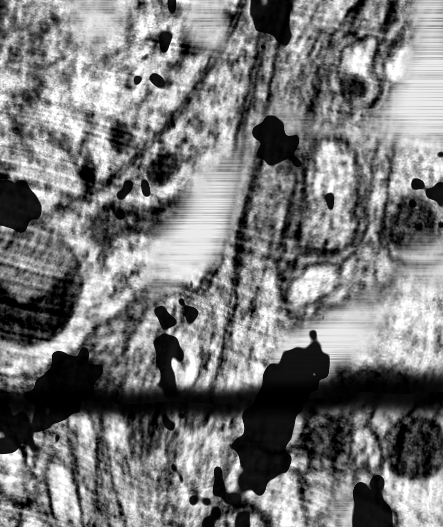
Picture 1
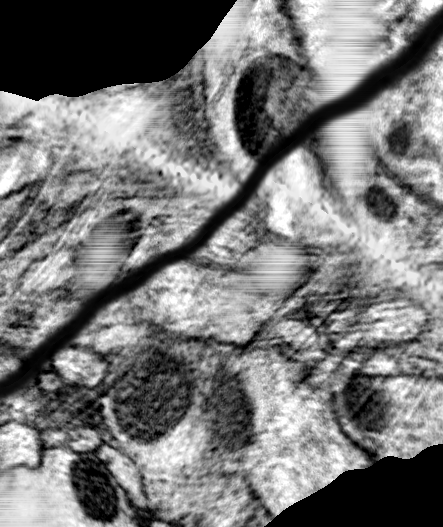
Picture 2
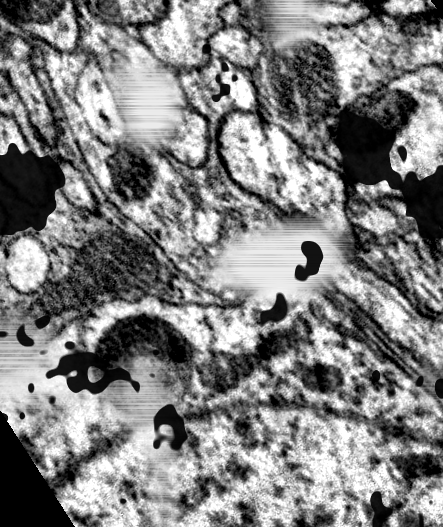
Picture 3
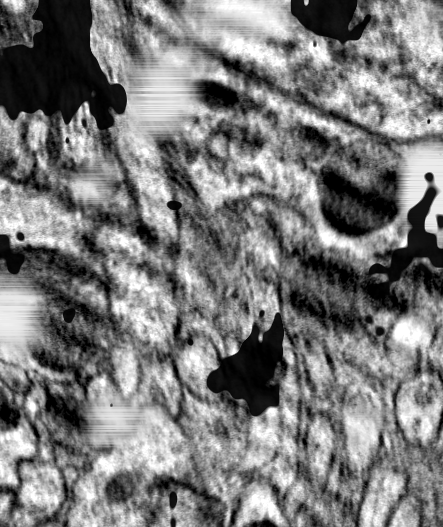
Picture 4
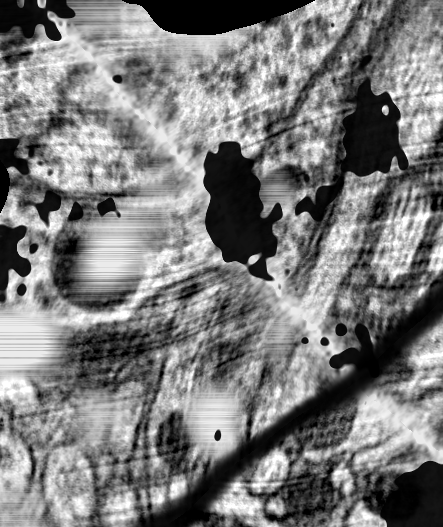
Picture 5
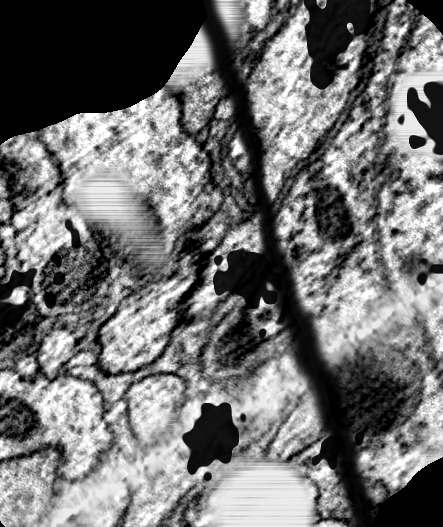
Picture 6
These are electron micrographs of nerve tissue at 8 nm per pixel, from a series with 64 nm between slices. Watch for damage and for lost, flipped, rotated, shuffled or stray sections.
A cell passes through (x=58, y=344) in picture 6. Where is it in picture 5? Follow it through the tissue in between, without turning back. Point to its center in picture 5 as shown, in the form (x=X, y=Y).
(x=272, y=472)

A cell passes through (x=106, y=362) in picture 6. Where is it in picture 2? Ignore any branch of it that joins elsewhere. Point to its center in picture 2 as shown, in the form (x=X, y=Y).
(x=227, y=305)

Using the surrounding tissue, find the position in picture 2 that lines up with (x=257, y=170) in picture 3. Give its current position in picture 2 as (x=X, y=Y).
(x=181, y=286)

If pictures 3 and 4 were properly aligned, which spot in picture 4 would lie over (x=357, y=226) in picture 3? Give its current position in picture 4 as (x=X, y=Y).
(x=106, y=199)

